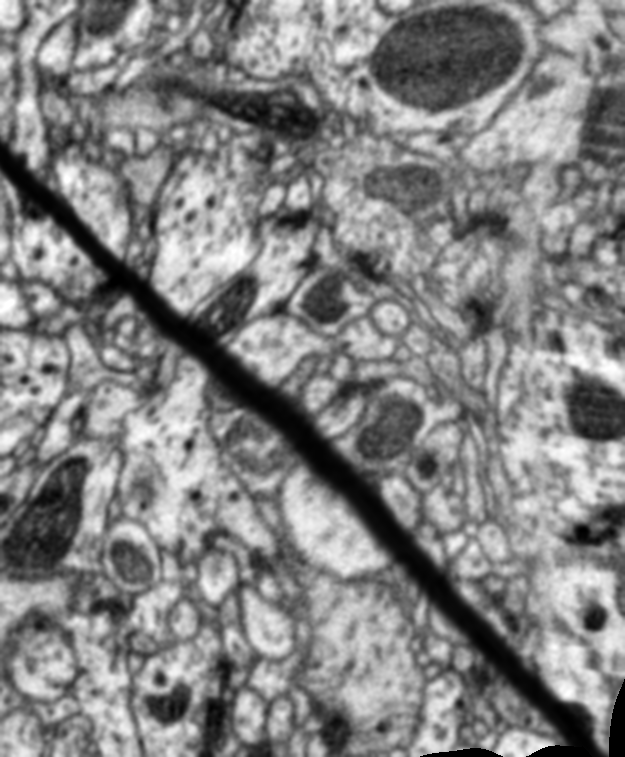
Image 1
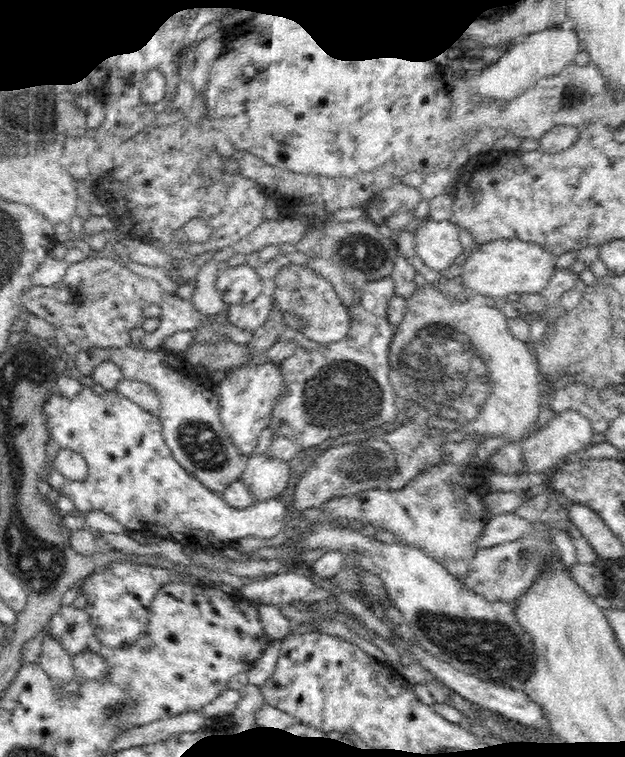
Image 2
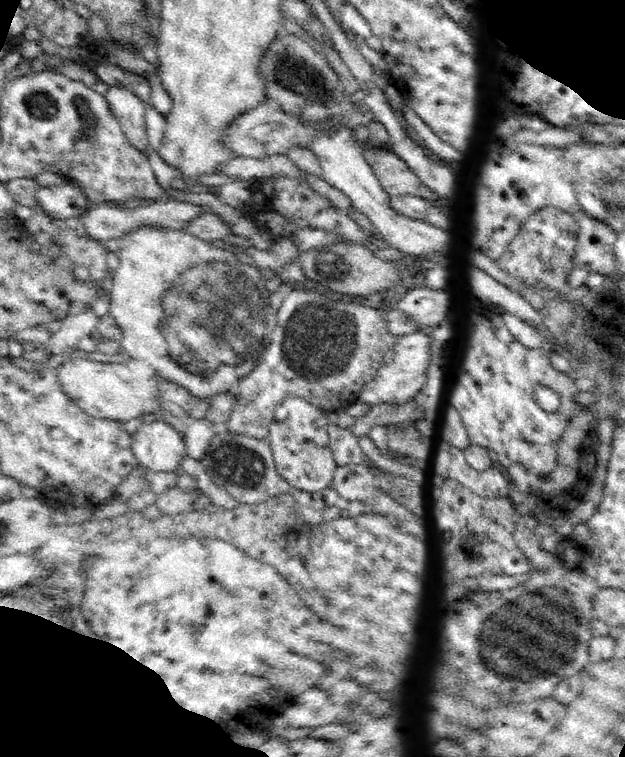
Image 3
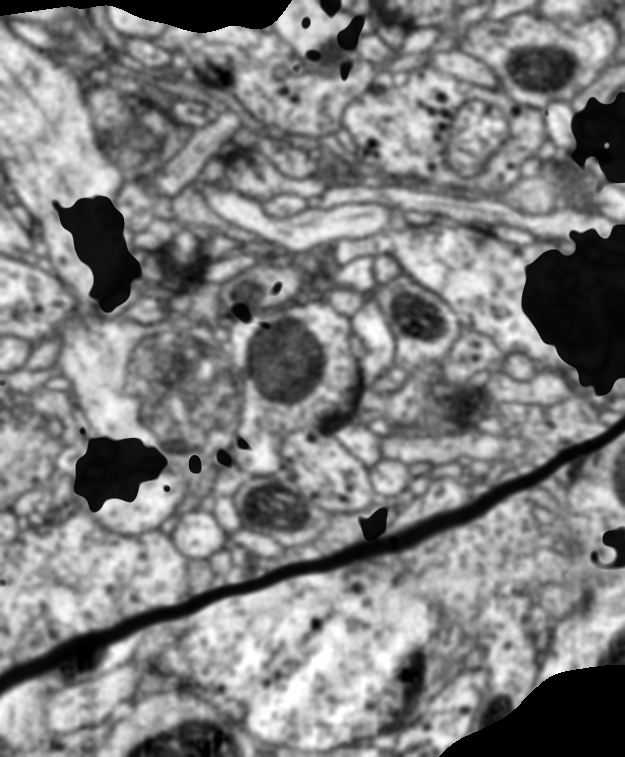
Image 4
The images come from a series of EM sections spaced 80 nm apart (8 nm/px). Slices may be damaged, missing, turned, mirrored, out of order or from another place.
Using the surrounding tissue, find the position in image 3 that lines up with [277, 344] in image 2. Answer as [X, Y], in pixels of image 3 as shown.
[344, 420]

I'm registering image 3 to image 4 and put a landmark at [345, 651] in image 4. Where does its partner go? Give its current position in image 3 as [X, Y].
[220, 648]

